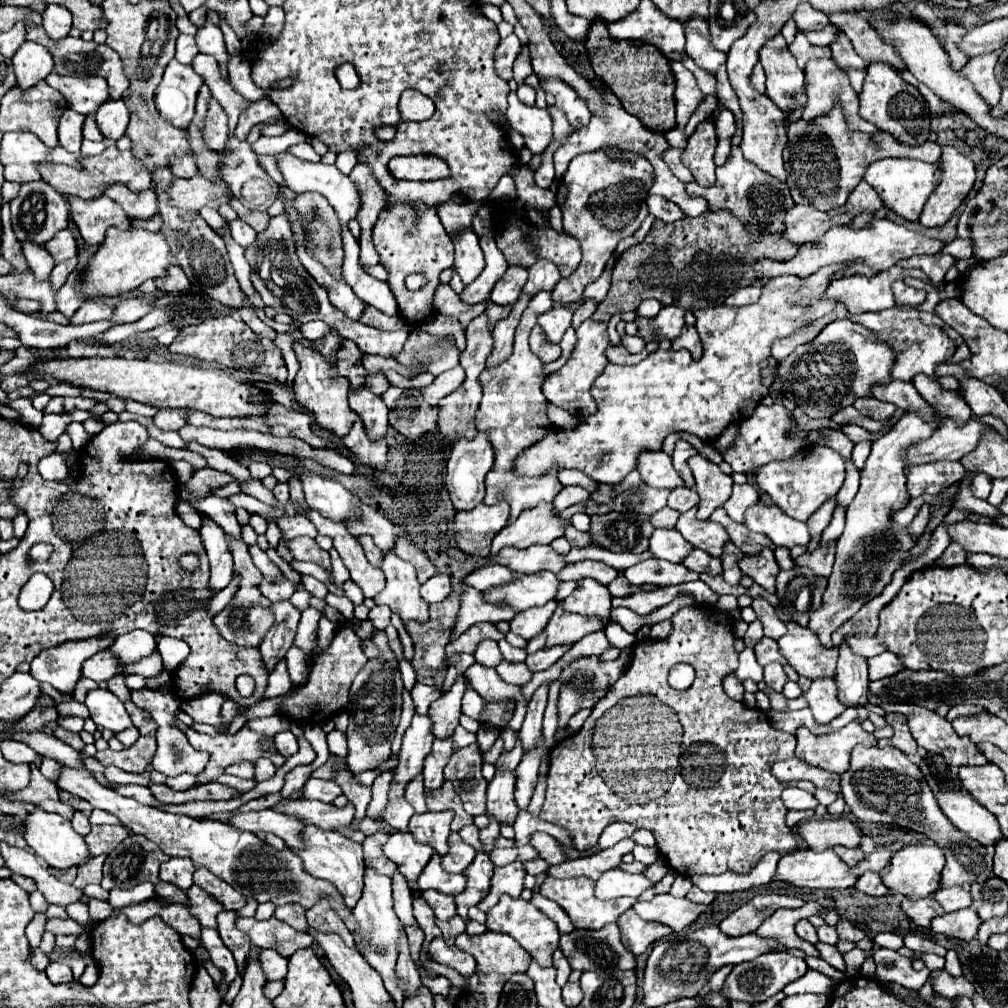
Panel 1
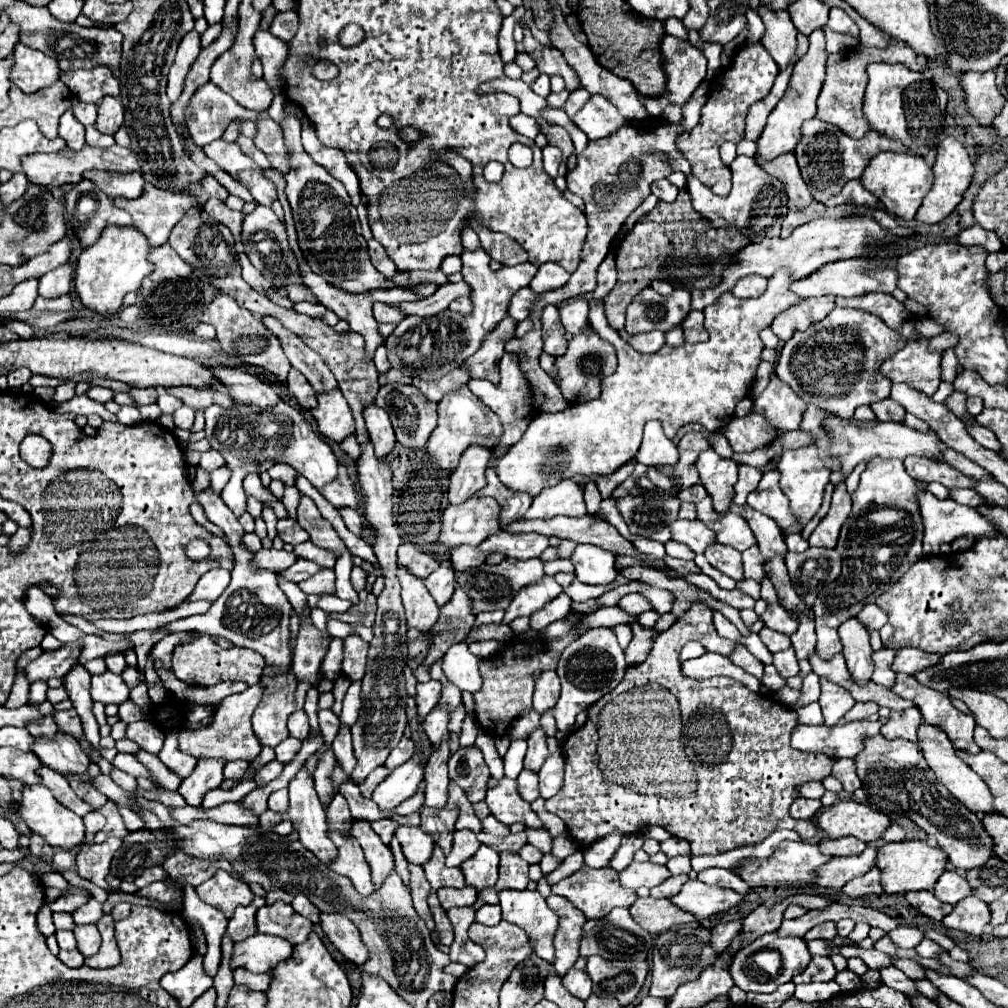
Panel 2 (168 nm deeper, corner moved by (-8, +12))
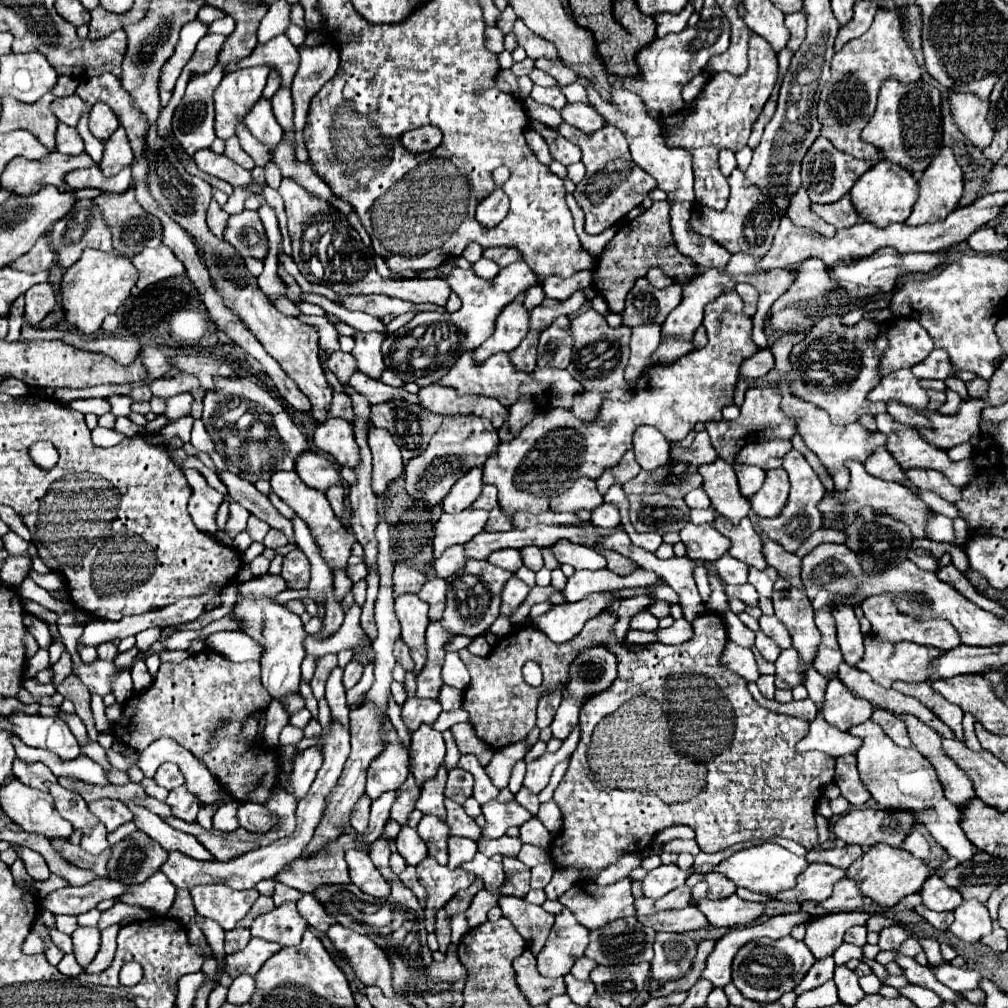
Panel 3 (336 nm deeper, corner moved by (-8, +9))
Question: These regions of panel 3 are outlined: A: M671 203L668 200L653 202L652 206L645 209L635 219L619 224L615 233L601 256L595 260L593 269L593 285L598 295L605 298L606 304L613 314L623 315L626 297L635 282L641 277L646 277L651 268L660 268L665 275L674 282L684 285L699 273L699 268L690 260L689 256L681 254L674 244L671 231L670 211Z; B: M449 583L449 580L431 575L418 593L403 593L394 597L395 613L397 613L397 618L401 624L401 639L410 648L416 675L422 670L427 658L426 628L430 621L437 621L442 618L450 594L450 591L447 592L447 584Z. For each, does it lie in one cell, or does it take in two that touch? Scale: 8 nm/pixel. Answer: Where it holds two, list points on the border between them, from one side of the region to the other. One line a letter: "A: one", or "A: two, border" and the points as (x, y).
A: one
B: two, border (418, 593), (429, 606), (427, 615), (430, 620)

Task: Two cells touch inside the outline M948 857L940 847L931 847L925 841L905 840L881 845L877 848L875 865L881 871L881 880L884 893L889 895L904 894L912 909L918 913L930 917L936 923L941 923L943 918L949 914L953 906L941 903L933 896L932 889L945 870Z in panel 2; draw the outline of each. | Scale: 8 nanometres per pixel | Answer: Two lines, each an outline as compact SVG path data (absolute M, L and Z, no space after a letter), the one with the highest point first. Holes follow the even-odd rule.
M905 840L881 845L877 848L875 865L881 871L881 880L884 893L889 895L907 894L916 891L932 891L937 878L945 870L948 857L940 847L931 847L925 841Z
M932 891L908 892L904 896L912 909L916 909L918 913L930 917L936 923L941 923L943 918L953 909L953 906L941 903L937 897L933 896Z

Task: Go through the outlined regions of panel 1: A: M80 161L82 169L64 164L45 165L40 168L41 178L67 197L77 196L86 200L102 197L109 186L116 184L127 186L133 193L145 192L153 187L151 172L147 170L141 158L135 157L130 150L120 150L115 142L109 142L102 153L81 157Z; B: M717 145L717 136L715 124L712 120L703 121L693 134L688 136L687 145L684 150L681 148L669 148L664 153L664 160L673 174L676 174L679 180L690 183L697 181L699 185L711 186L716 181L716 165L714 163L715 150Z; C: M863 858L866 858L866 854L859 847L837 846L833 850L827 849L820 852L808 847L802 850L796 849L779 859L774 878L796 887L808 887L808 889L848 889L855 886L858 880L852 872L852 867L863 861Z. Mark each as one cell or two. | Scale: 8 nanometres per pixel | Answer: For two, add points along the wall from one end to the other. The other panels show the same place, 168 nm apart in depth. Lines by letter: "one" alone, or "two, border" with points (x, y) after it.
A: one
B: two, border (683, 150), (682, 161), (692, 173), (694, 179)
C: two, border (831, 850), (841, 859), (851, 868)

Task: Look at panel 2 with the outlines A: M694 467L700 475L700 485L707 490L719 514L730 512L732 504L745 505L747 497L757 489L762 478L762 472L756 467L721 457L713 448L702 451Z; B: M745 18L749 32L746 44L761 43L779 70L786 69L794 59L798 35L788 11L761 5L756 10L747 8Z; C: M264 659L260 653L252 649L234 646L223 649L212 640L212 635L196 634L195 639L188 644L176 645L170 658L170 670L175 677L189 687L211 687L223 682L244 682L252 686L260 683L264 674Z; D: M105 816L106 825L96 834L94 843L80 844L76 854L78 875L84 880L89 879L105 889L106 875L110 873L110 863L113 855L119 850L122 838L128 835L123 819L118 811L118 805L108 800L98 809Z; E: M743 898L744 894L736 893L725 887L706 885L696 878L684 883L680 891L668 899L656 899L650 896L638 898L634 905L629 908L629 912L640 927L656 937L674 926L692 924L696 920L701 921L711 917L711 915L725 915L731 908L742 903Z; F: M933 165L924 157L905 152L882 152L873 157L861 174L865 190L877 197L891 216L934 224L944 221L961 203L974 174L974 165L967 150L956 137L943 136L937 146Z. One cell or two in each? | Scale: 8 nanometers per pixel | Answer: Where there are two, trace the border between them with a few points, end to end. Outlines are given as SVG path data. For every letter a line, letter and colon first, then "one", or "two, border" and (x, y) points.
A: two, border (738, 464), (737, 479), (733, 487), (732, 500), (734, 503)
B: two, border (756, 10), (763, 25), (763, 31), (757, 41)
C: one
D: two, border (121, 838), (109, 836), (98, 843), (94, 842)
E: two, border (669, 899), (690, 912), (696, 919)
F: two, border (932, 165), (932, 185), (924, 195), (921, 204), (914, 214), (914, 218)

